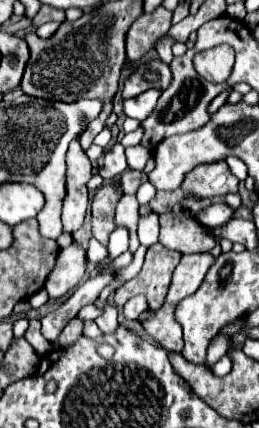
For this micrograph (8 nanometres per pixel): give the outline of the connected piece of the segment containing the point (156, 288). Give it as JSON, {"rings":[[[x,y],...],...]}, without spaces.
{"rings":[[[162,243],[148,247],[142,271],[132,281],[128,281],[128,287],[120,287],[116,291],[114,295],[116,305],[122,307],[134,295],[146,295],[150,309],[162,307],[172,279],[172,271],[176,269],[178,263],[180,263],[178,251],[166,249]]]}

